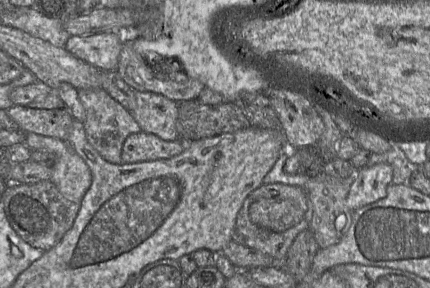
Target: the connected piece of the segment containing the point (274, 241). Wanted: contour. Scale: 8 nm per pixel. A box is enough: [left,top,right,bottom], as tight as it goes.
[231,197,309,259]

